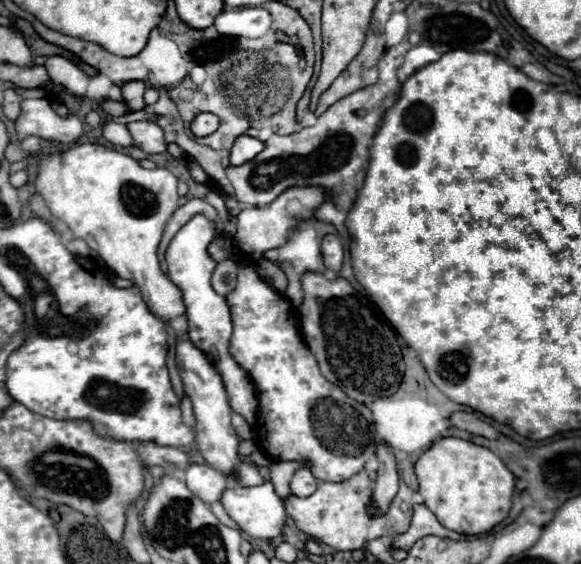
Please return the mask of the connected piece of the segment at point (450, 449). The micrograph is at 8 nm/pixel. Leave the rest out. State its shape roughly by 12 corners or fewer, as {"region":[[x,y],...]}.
{"region":[[457,437],[417,459],[425,505],[451,531],[509,515],[513,473]]}

